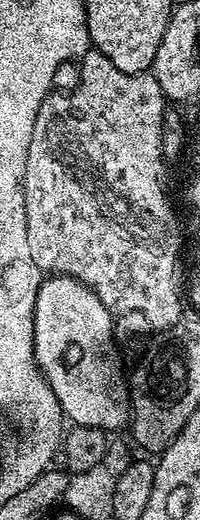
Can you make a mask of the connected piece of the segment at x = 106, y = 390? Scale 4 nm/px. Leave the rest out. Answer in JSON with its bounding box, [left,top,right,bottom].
[35,275,131,431]

